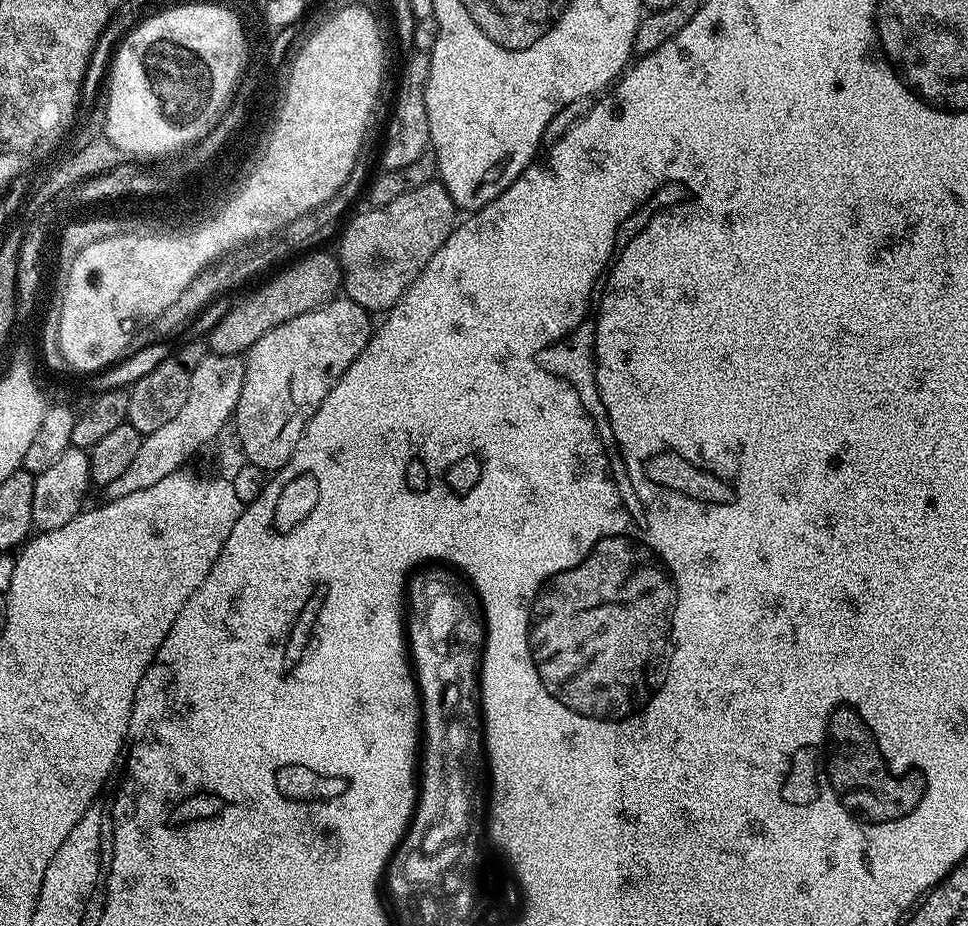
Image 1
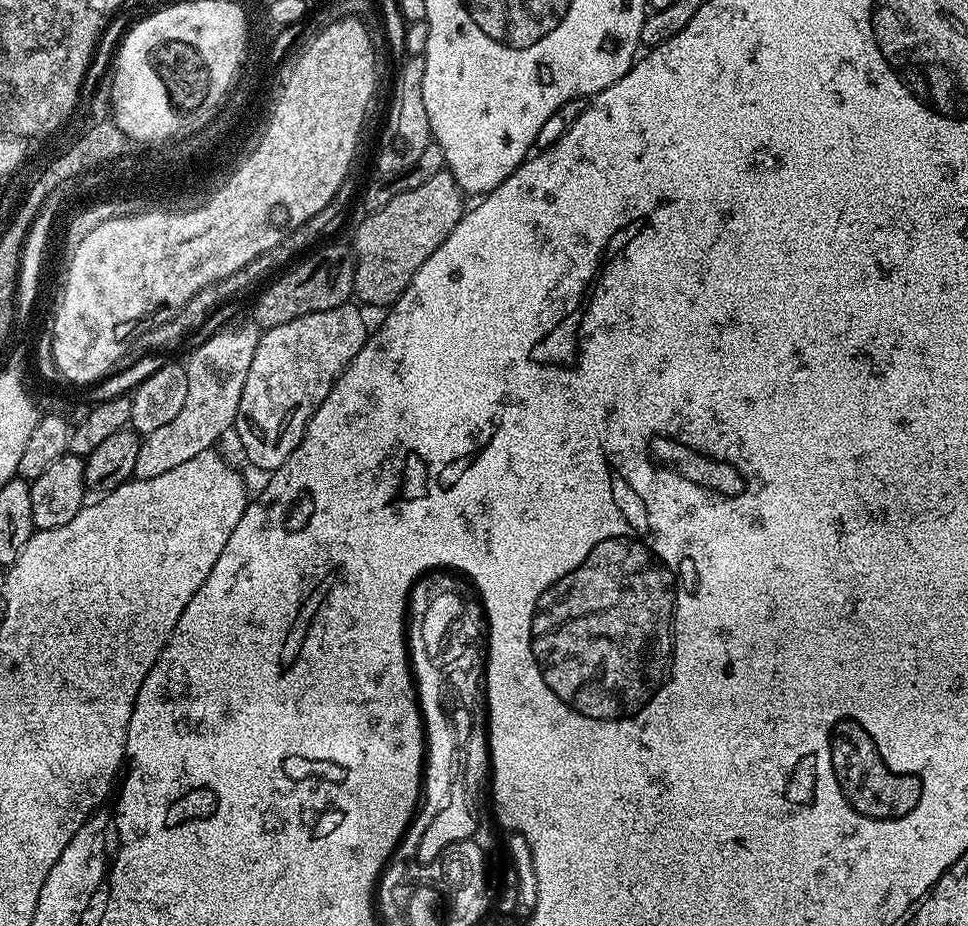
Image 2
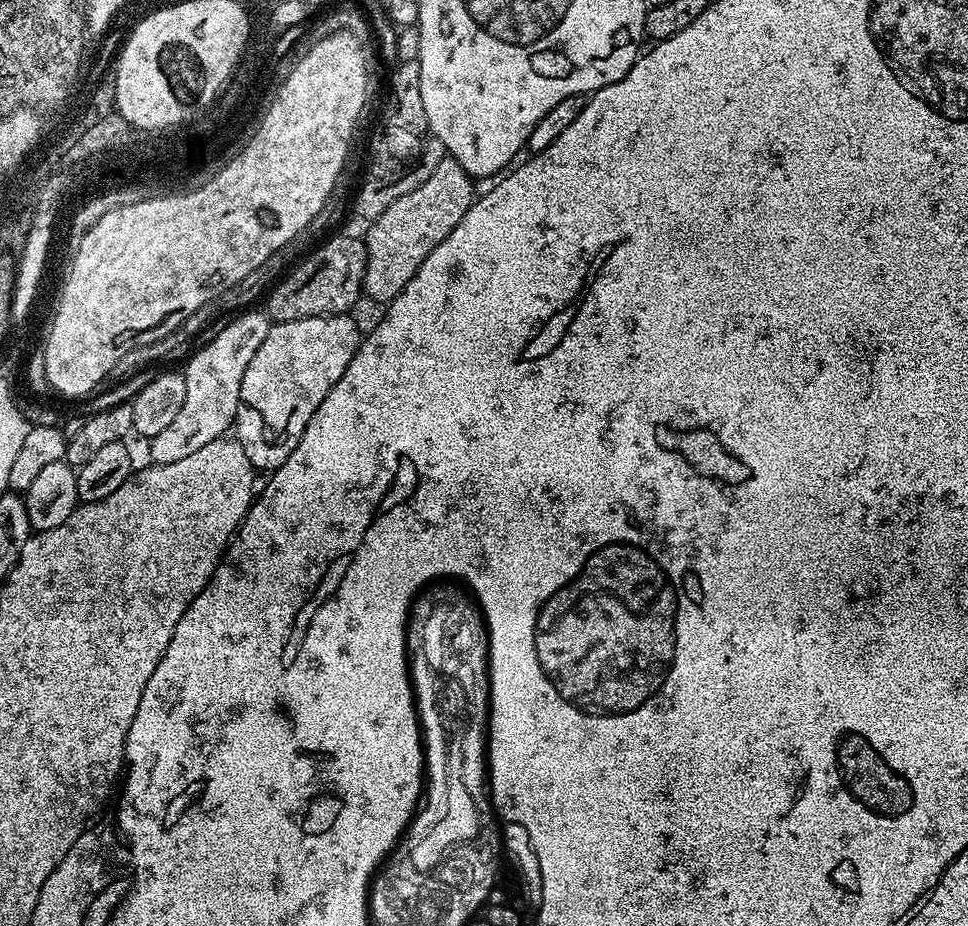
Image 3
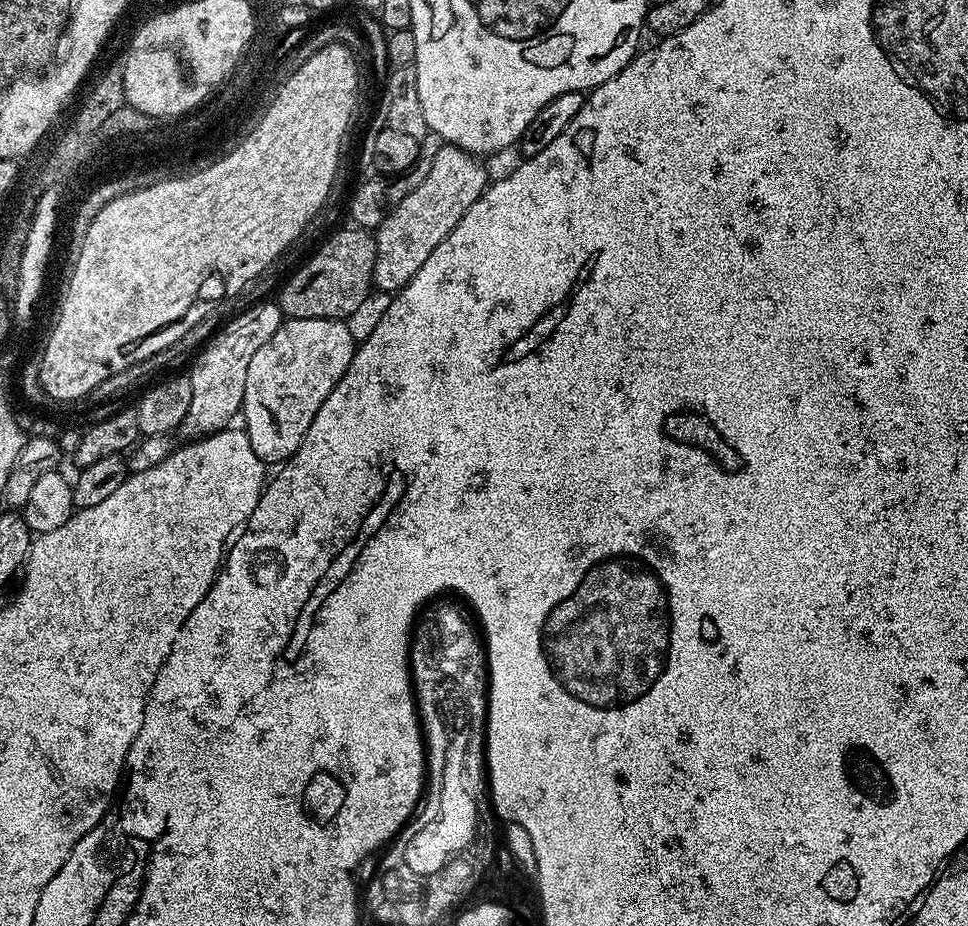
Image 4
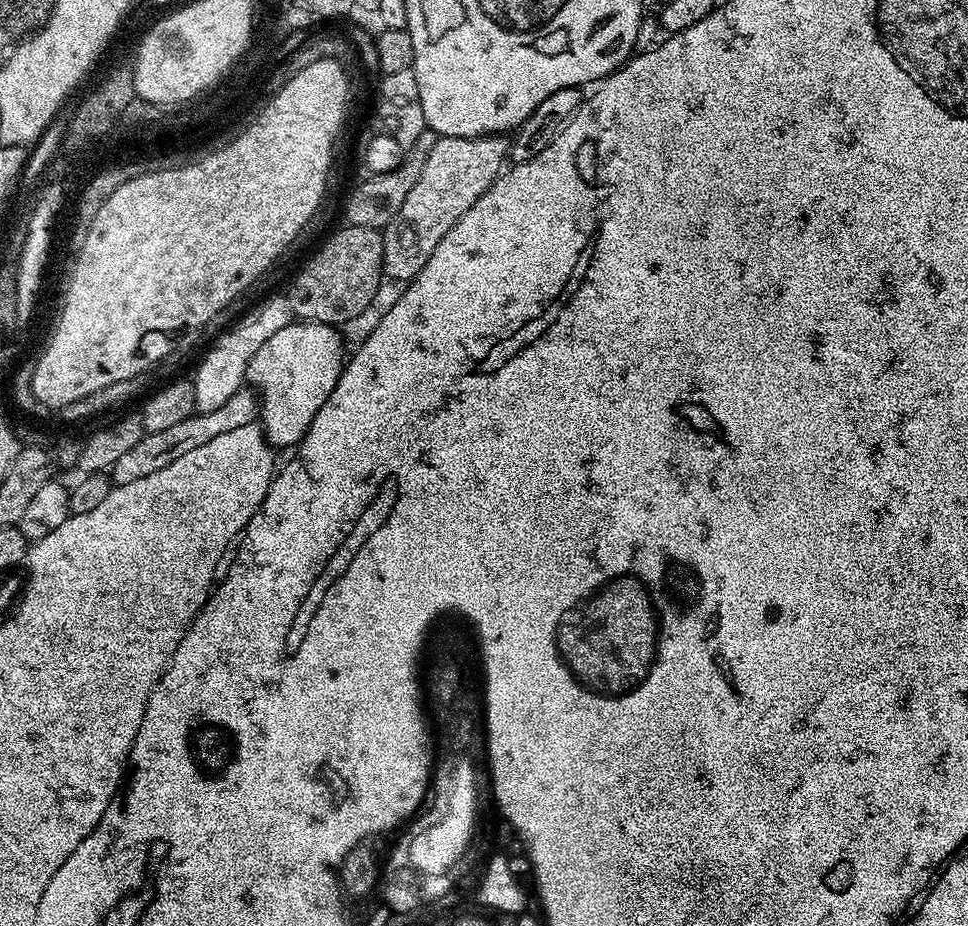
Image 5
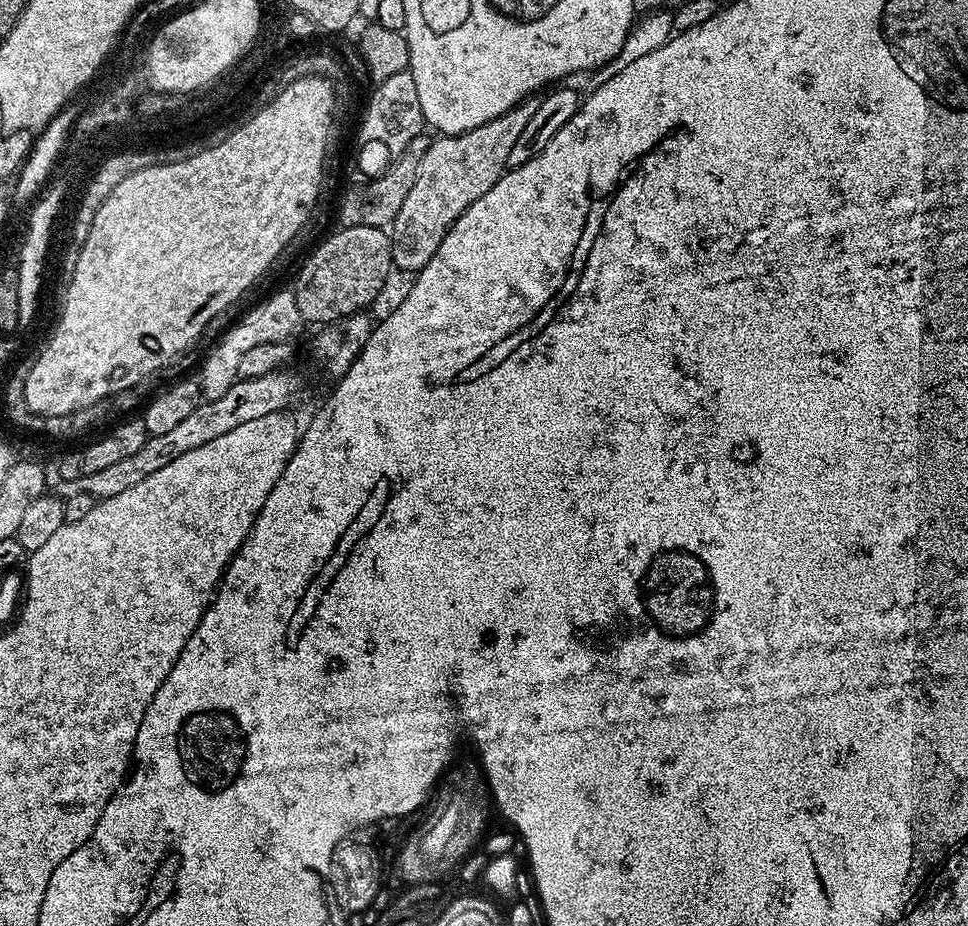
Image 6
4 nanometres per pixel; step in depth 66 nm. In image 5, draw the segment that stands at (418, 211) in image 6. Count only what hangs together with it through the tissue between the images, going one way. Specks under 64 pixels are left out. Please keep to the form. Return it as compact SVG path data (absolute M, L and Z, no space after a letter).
M502 134L437 137L418 182L406 196L398 214L382 232L384 273L391 281L410 281L425 268L435 247L442 242L443 235L503 171L502 164L504 160L506 162L509 152L509 139Z

